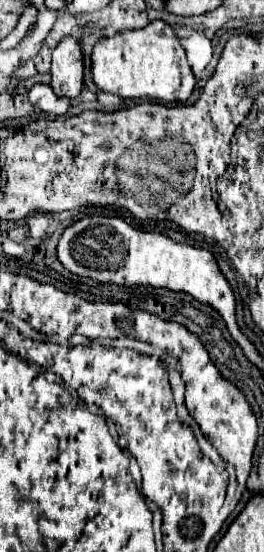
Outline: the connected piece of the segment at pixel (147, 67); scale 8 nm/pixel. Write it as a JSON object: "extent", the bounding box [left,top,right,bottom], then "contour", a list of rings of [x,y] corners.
{"extent":[92,21,196,105],"contour":[[[162,21],[150,27],[122,31],[110,39],[102,39],[92,53],[92,81],[100,91],[122,99],[152,99],[166,105],[186,103],[196,87],[196,79],[186,61],[186,53],[172,27]]]}

